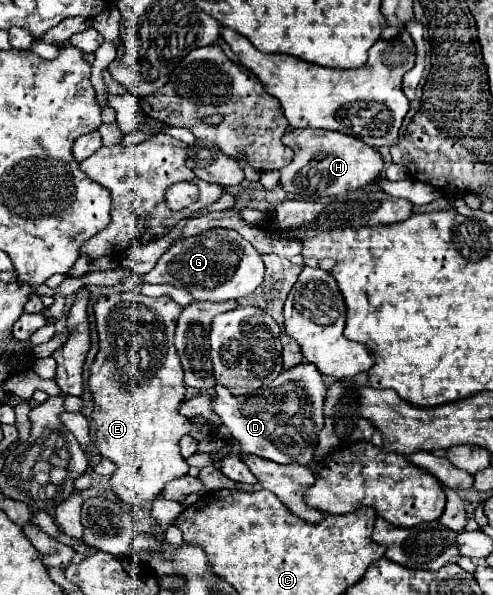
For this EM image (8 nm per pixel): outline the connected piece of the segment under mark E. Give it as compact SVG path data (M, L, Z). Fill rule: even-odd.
M135 290L101 296L93 310L99 332L99 354L89 368L89 390L95 400L91 418L97 428L93 444L99 456L109 458L117 466L109 480L113 494L129 506L143 508L143 504L147 506L165 490L167 482L185 476L189 470L189 464L179 454L179 440L189 434L191 422L177 412L177 406L185 400L185 386L181 360L173 346L175 324L183 308L171 298L149 298Z

